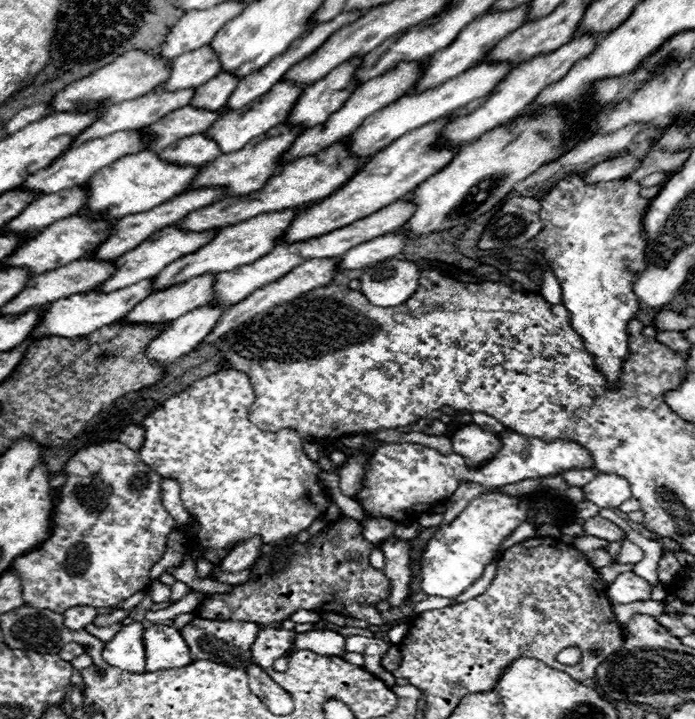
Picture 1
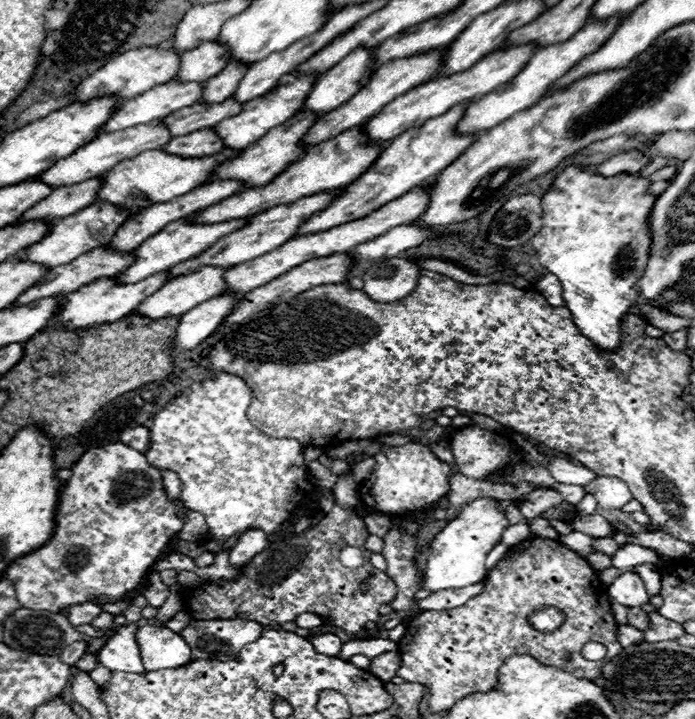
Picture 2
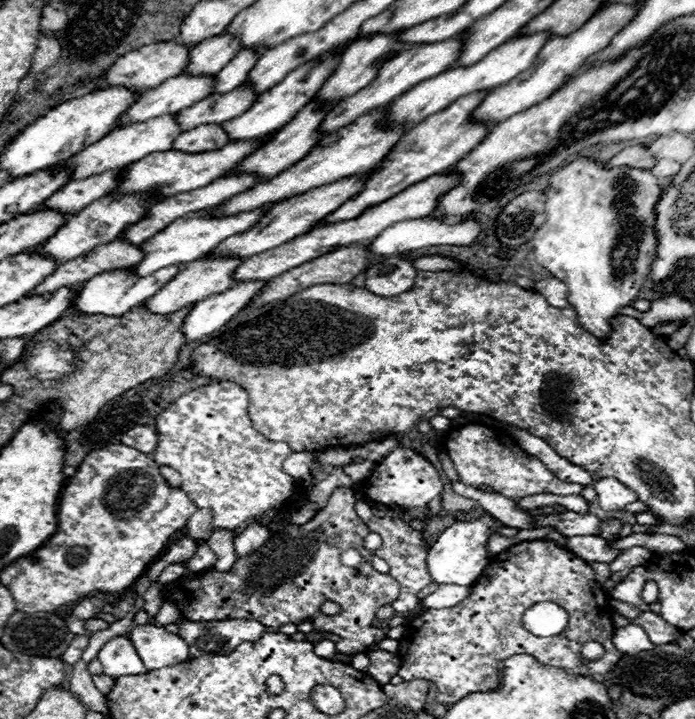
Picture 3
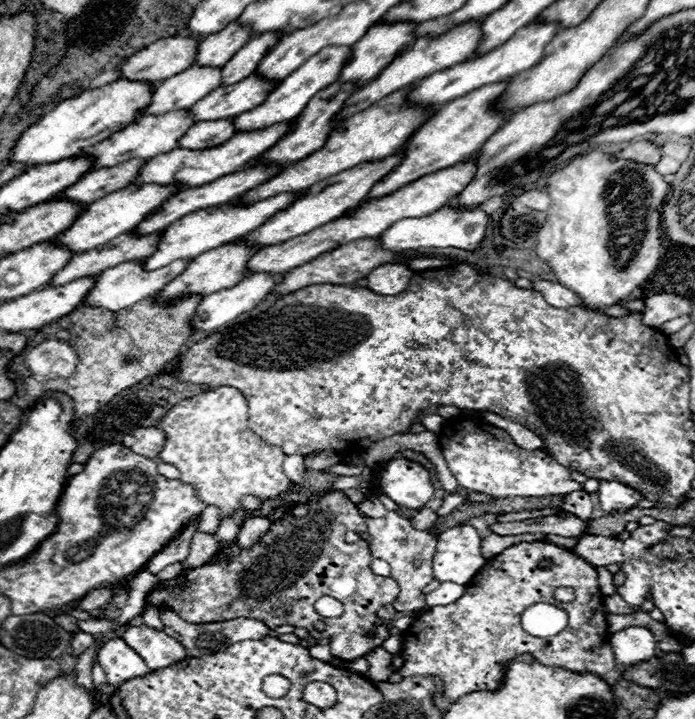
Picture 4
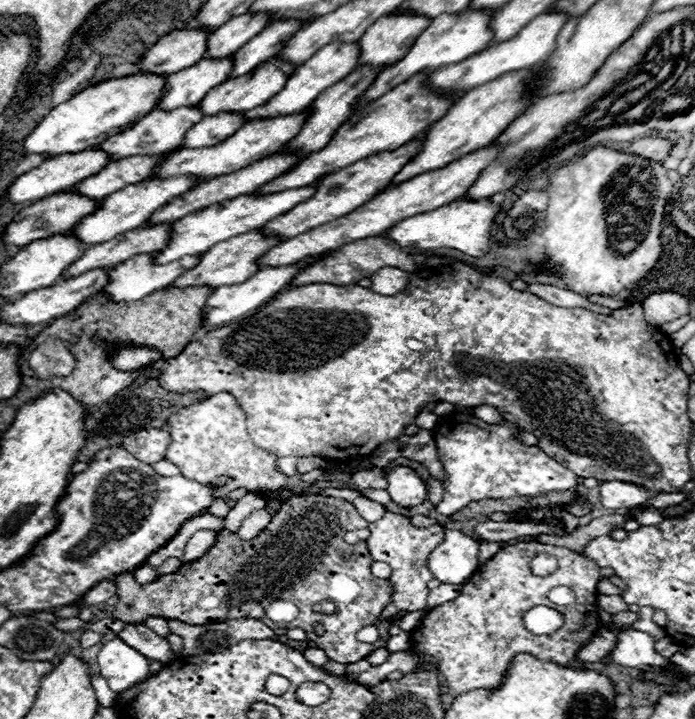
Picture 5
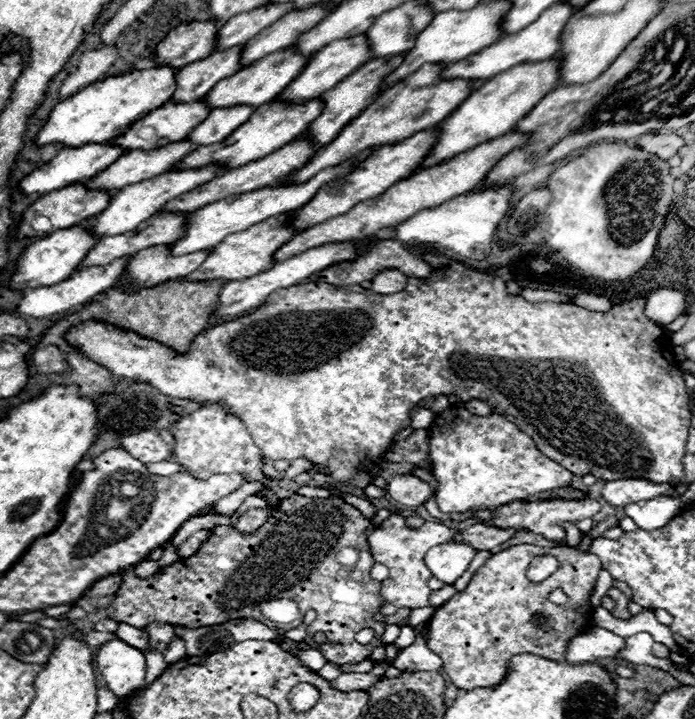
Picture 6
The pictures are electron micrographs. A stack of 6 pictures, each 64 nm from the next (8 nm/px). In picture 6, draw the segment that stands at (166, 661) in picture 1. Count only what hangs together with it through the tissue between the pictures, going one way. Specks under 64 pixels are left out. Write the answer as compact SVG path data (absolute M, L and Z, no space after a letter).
M118 624L118 630L116 630L116 636L120 640L124 640L126 644L138 648L138 650L148 650L150 648L150 638L148 638L148 630L140 630L140 628L134 628L134 626L126 626L126 624Z

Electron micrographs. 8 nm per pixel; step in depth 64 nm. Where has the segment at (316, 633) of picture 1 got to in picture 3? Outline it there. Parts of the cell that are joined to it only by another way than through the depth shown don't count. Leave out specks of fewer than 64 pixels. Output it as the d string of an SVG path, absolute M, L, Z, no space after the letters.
M320 640L320 642L316 642L314 644L314 652L318 654L318 656L322 656L322 658L334 658L334 654L336 654L336 642L332 642L332 640Z

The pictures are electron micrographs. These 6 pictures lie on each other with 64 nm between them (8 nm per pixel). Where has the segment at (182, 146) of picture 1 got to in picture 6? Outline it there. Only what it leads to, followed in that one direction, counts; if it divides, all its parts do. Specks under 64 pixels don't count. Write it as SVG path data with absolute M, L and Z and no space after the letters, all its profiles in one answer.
M236 106L234 110L212 110L210 118L206 118L202 126L190 130L188 140L198 146L218 144L228 138L238 126L242 126L250 118L250 114L250 106Z

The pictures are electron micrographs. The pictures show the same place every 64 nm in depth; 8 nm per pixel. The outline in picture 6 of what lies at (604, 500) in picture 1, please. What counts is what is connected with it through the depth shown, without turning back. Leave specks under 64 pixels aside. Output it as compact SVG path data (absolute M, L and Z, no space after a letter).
M610 480L602 488L602 498L610 506L628 506L642 500L652 500L656 496L672 496L676 486L654 486L646 480Z

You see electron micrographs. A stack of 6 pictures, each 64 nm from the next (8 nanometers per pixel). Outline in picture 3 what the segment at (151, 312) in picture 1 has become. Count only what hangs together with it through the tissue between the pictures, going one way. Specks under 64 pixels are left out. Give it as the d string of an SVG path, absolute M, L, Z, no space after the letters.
M204 256L198 258L198 262L190 262L184 266L184 270L180 270L162 290L158 290L158 294L154 294L154 298L148 298L144 302L144 306L152 312L152 314L172 314L176 310L182 310L186 306L194 306L196 302L212 296L212 294L220 294L224 290L232 288L232 278L230 274L234 272L234 268L240 266L240 258L218 258L218 260L206 260Z

